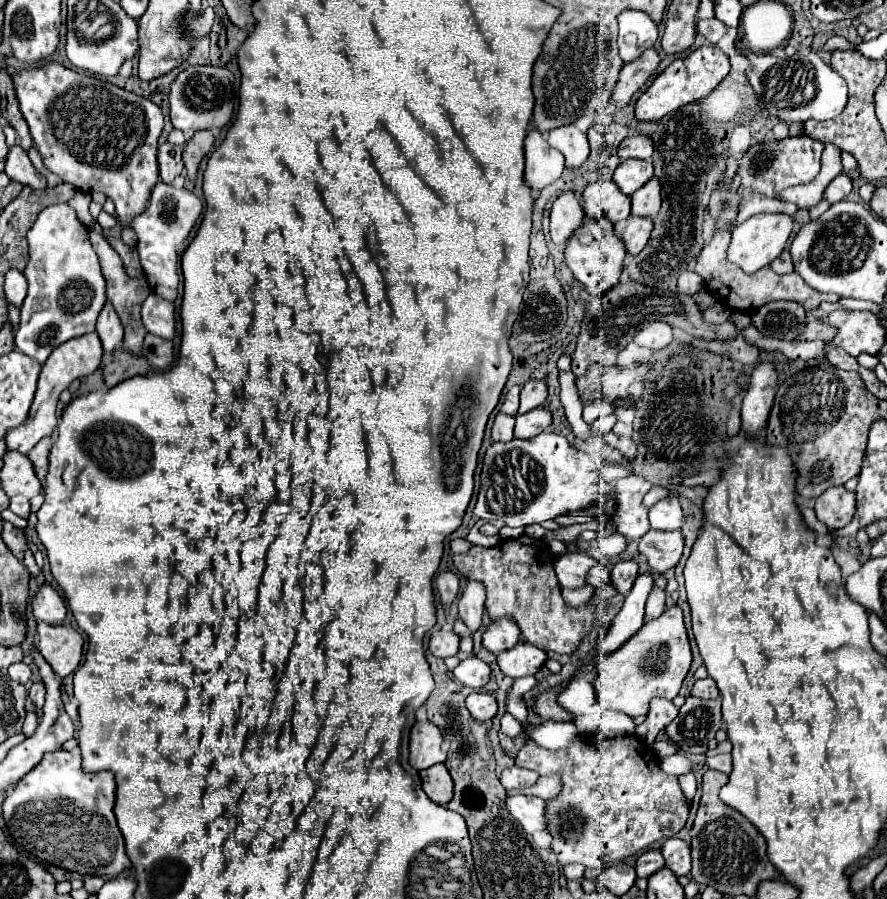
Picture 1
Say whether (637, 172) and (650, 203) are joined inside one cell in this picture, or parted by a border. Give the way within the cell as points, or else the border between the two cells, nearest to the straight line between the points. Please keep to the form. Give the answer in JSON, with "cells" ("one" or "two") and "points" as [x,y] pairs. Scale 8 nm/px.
{"cells":"two","points":[[631,196],[653,177]]}

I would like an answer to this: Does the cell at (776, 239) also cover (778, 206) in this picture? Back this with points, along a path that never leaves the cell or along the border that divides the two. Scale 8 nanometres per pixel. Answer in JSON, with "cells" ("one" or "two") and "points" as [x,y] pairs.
{"cells":"two","points":[[731,233],[740,224],[748,220],[750,216],[755,216],[759,213],[786,213],[791,215]]}

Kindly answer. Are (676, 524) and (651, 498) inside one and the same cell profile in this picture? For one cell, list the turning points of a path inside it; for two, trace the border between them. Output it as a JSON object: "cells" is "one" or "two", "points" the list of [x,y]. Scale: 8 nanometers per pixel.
{"cells":"two","points":[[649,509],[652,506],[654,506],[654,504],[657,504],[660,500],[663,500],[665,497],[669,497],[669,495],[672,494]]}

